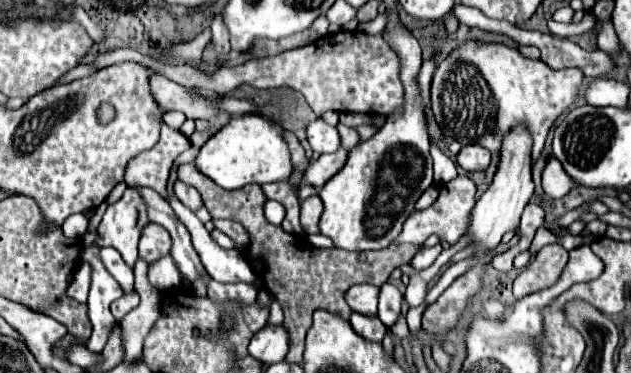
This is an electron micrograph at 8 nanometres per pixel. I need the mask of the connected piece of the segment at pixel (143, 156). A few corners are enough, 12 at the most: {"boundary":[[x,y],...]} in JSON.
{"boundary":[[161,121],[159,143],[127,163],[125,183],[167,199],[171,165],[191,143]]}

